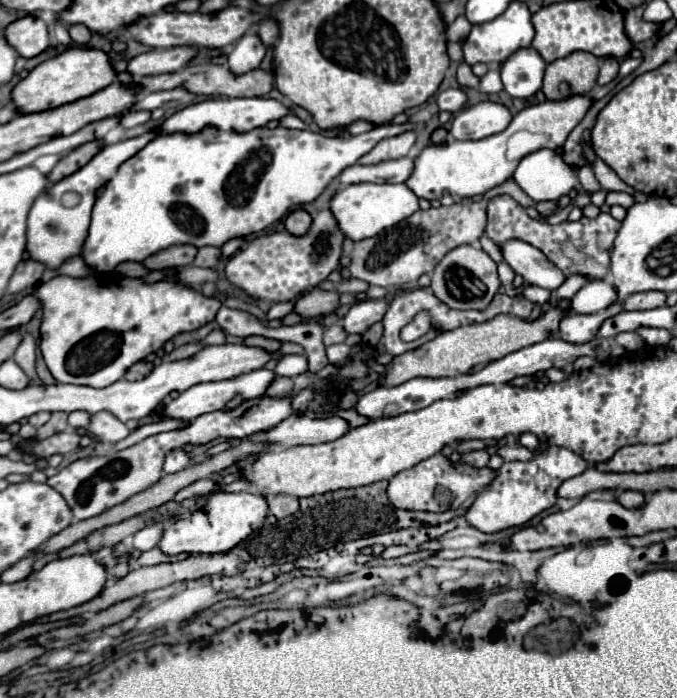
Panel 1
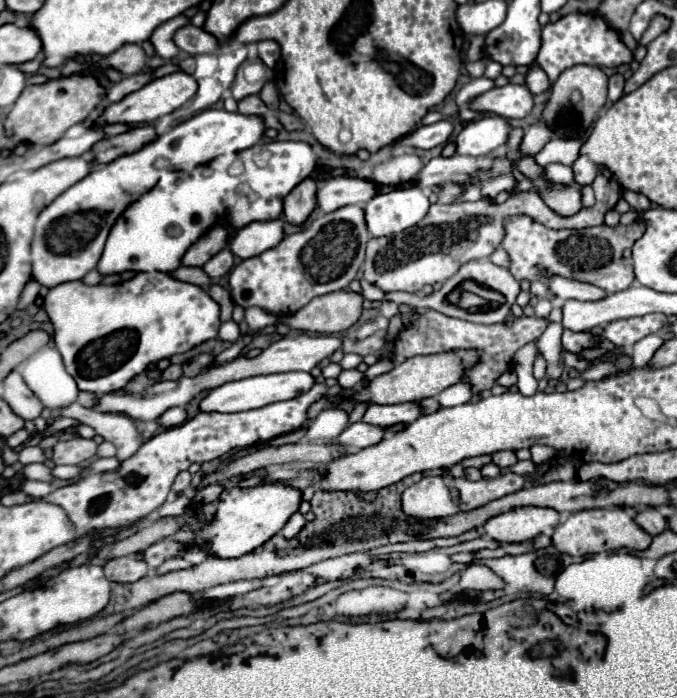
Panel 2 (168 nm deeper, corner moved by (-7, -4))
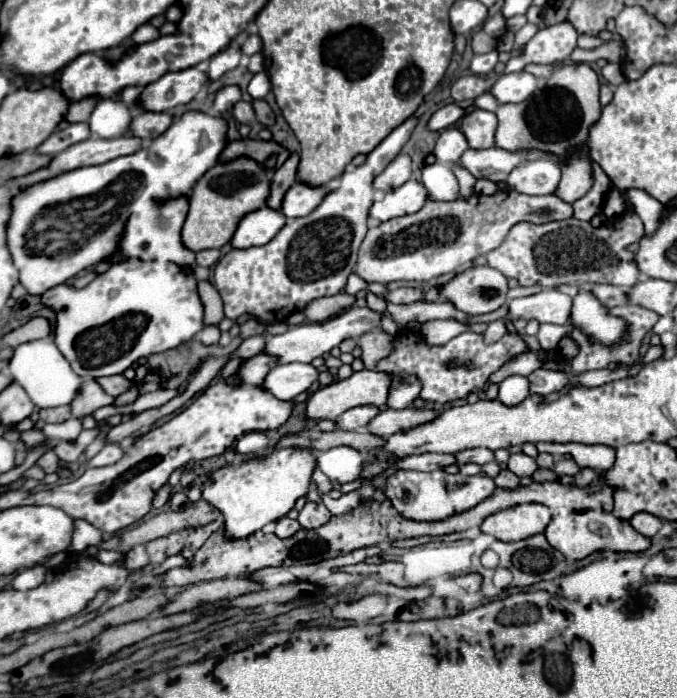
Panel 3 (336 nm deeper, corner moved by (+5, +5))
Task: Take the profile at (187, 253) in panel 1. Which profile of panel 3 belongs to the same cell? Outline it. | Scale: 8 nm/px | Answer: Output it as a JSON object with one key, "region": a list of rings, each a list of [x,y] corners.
{"region":[[[238,157],[228,163],[216,163],[208,169],[190,193],[190,211],[182,229],[182,243],[186,249],[198,253],[202,249],[220,249],[234,235],[238,221],[254,209],[266,205],[270,193],[270,173],[264,171],[256,161]]]}

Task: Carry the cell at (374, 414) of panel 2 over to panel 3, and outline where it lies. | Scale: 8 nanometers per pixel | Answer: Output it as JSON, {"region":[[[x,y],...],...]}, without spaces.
{"region":[[[360,405],[360,407],[352,407],[348,409],[346,413],[340,415],[340,419],[336,419],[338,427],[340,429],[346,429],[346,431],[356,431],[360,427],[364,427],[372,417],[378,415],[378,407],[376,405]]]}

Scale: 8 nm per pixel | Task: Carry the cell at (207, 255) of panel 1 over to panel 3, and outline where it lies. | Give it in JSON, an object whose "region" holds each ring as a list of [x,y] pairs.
{"region":[[[204,249],[196,253],[196,263],[202,267],[212,267],[220,259],[220,249]]]}

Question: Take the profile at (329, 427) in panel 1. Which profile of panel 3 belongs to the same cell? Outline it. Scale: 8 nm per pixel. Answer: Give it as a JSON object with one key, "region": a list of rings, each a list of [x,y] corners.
{"region":[[[386,409],[378,413],[368,425],[368,433],[376,437],[392,435],[396,431],[402,431],[404,427],[412,427],[412,423],[424,423],[424,419],[432,419],[432,415],[438,415],[434,409]]]}

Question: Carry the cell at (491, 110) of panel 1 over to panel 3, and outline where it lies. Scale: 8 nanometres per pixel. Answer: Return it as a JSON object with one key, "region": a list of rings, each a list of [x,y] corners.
{"region":[[[450,127],[450,129],[444,129],[440,133],[440,139],[434,147],[434,155],[438,161],[452,165],[460,159],[460,155],[466,149],[468,149],[468,141],[466,141],[464,133],[458,127]]]}

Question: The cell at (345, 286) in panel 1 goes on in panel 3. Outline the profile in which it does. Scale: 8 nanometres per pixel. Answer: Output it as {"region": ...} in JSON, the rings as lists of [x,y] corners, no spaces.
{"region":[[[472,265],[440,287],[440,299],[466,315],[492,313],[506,303],[508,281],[488,265]]]}

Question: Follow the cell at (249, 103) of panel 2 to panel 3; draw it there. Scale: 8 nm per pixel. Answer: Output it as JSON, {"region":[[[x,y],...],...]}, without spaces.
{"region":[[[238,101],[238,103],[234,105],[232,113],[234,113],[234,117],[236,117],[238,123],[250,123],[250,125],[252,125],[252,123],[256,121],[252,103],[248,103],[248,101]]]}

